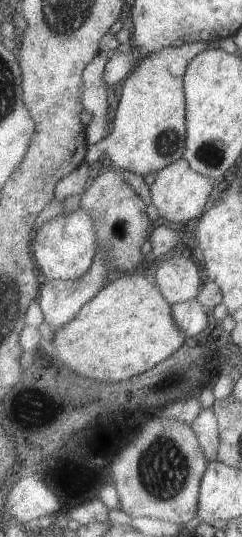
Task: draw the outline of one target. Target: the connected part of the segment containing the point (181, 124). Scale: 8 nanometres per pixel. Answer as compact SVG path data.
M208 42L183 43L181 46L170 46L162 51L147 54L131 72L122 88L121 99L112 122L110 135L101 142L118 170L128 170L141 177L147 174L158 174L169 164L181 160L187 150L187 96L185 96L185 73L189 63L198 54L207 50Z

